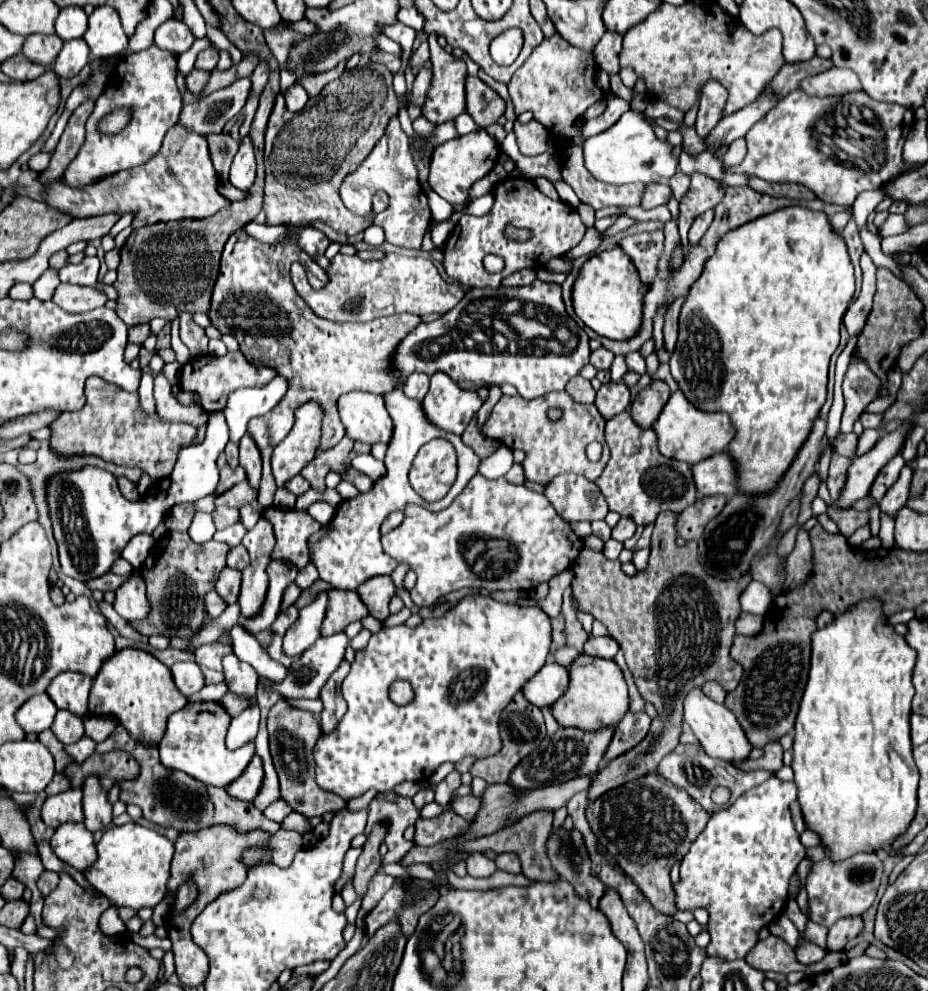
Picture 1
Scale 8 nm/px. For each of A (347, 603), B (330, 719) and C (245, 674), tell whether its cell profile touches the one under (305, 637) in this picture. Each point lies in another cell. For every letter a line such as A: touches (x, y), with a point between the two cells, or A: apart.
A: touches (324, 614)
B: apart
C: apart

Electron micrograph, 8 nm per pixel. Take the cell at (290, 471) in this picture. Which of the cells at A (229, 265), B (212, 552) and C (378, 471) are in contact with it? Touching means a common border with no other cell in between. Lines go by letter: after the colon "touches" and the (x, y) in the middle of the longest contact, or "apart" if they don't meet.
A: touches (290, 430)
B: apart
C: apart

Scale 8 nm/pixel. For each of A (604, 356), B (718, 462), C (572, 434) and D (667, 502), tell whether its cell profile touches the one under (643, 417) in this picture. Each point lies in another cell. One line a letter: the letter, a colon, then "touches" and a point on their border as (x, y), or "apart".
A: apart
B: apart
C: apart
D: touches (635, 422)

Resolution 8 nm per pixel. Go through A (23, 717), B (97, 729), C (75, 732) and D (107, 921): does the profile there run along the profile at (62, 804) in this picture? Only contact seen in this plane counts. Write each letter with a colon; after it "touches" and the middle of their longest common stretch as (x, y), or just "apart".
A: apart
B: apart
C: apart
D: apart

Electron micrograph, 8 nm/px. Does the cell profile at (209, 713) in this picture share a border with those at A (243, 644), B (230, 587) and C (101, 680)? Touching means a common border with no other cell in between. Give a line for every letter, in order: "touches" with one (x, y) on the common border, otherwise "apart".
A: apart
B: apart
C: touches (167, 720)

